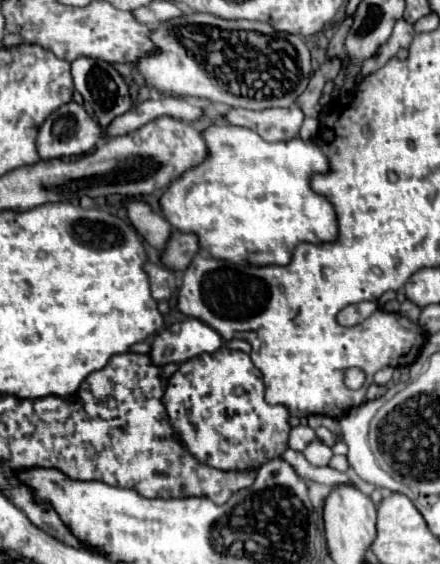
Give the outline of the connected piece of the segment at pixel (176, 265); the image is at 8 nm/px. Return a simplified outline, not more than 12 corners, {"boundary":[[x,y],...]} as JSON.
{"boundary":[[173,230],[161,262],[175,272],[191,264],[199,240]]}

